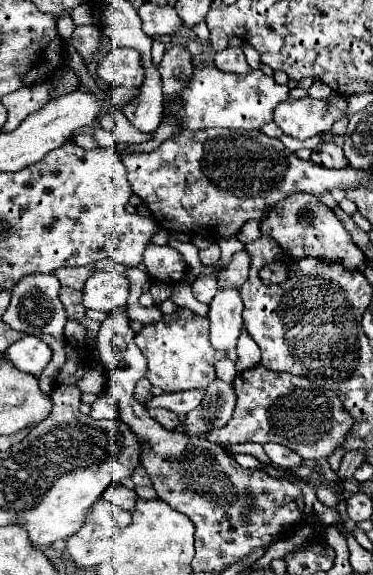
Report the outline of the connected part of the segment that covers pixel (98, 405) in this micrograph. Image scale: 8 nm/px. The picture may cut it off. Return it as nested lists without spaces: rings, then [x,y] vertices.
[[[100,396],[94,404],[92,404],[92,418],[106,418],[106,420],[114,420],[118,418],[118,402],[110,396]]]

